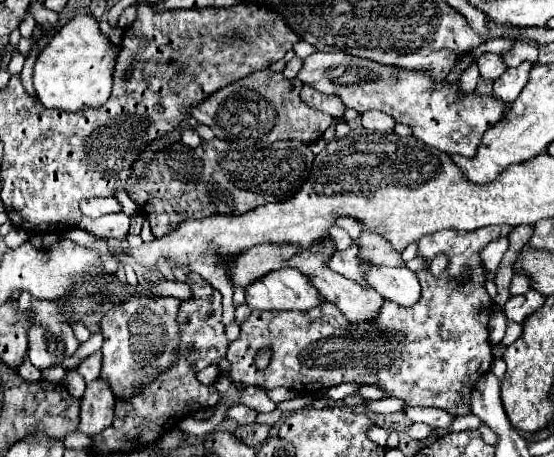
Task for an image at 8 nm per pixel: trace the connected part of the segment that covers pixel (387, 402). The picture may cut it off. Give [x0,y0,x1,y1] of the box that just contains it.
[365,397,404,414]

